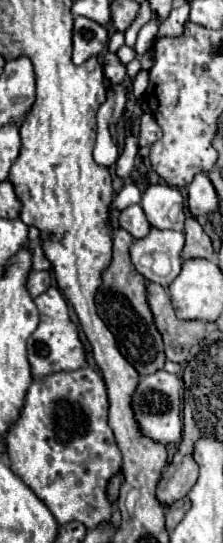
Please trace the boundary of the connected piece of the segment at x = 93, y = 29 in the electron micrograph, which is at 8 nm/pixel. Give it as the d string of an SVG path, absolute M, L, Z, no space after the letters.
M76 17L74 19L74 63L80 65L104 47L108 47L108 27L86 19L86 17Z

